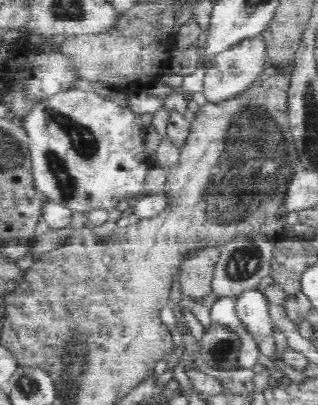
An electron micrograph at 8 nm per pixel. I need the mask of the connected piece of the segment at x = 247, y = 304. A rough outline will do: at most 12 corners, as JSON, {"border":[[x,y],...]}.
{"border":[[258,289],[236,299],[240,320],[256,337],[274,321]]}

